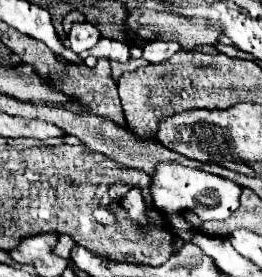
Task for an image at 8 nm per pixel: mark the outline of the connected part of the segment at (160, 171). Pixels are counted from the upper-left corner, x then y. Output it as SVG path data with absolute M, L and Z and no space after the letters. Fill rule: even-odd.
M161 163L155 167L155 173L151 175L149 193L153 197L153 205L163 215L171 215L183 209L195 211L203 221L213 219L225 219L239 207L239 195L243 187L235 181L229 181L221 175L213 175L201 169L191 169L181 163Z

